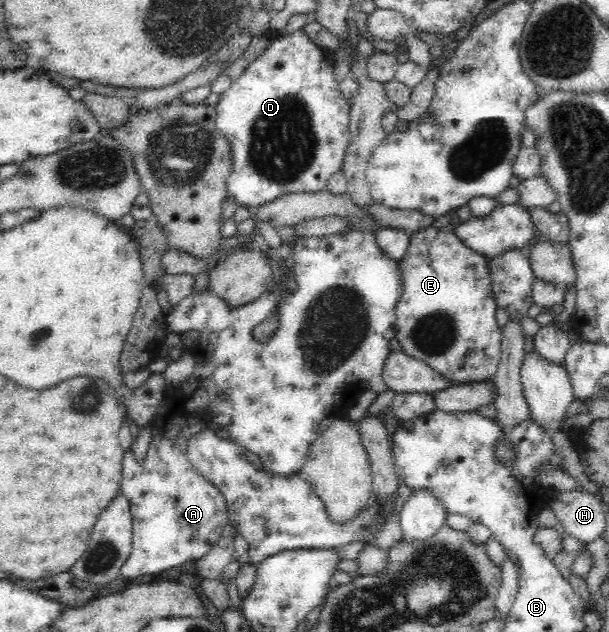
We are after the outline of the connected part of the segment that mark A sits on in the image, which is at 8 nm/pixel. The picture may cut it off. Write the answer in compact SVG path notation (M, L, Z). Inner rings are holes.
M341 230L339 233L327 235L317 238L303 238L295 241L293 246L294 254L294 276L296 278L298 288L291 295L289 291L286 292L286 297L280 299L278 279L276 279L276 285L272 291L262 294L259 298L256 298L253 302L238 306L231 307L229 302L223 301L219 295L209 291L209 288L203 290L197 290L195 288L188 292L188 295L179 302L179 304L168 312L167 324L168 331L173 333L185 333L190 330L195 330L201 337L194 345L192 350L193 355L197 358L195 364L195 373L191 376L189 382L183 385L181 389L169 391L166 394L167 403L162 412L151 420L151 429L153 429L153 438L151 438L151 445L139 462L133 461L130 456L127 456L125 462L123 462L123 472L121 472L121 494L128 500L130 504L130 511L133 521L133 540L132 540L132 552L125 564L121 567L119 573L118 583L124 583L128 585L129 582L134 582L136 579L145 579L147 576L153 576L153 574L159 574L164 570L168 570L175 566L178 566L186 560L200 559L204 554L207 554L209 550L213 549L213 546L217 544L217 540L225 526L228 525L228 510L223 498L223 495L209 482L205 480L203 476L195 470L195 467L188 462L187 456L185 456L185 446L190 436L193 436L200 429L210 428L213 429L216 426L224 426L229 434L232 436L231 440L237 443L237 445L255 453L261 460L263 468L277 473L277 475L290 475L294 472L300 471L304 465L306 454L311 448L314 440L325 432L329 425L333 422L333 419L345 419L348 417L347 410L351 404L365 391L373 391L380 395L382 392L388 390L387 384L383 379L383 368L388 362L389 356L392 354L390 350L391 340L395 336L395 326L397 321L396 304L403 294L403 282L402 272L399 268L398 261L391 260L385 253L380 251L380 248L376 243L376 235L371 230ZM272 311L277 311L281 325L278 332L272 337L267 344L260 344L254 340L253 330L255 327L267 318L267 315Z

